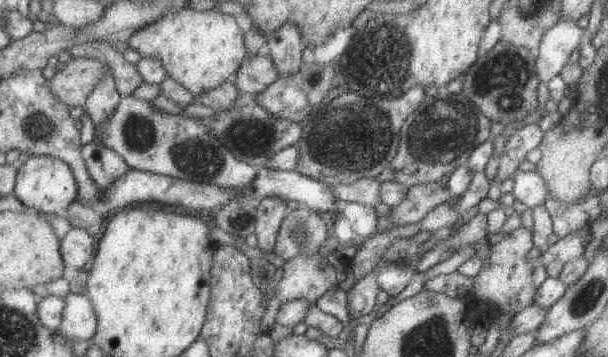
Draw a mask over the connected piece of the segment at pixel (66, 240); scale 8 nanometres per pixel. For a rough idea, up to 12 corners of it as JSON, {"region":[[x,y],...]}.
{"region":[[73,227],[60,242],[65,265],[77,270],[95,254],[95,238]]}

